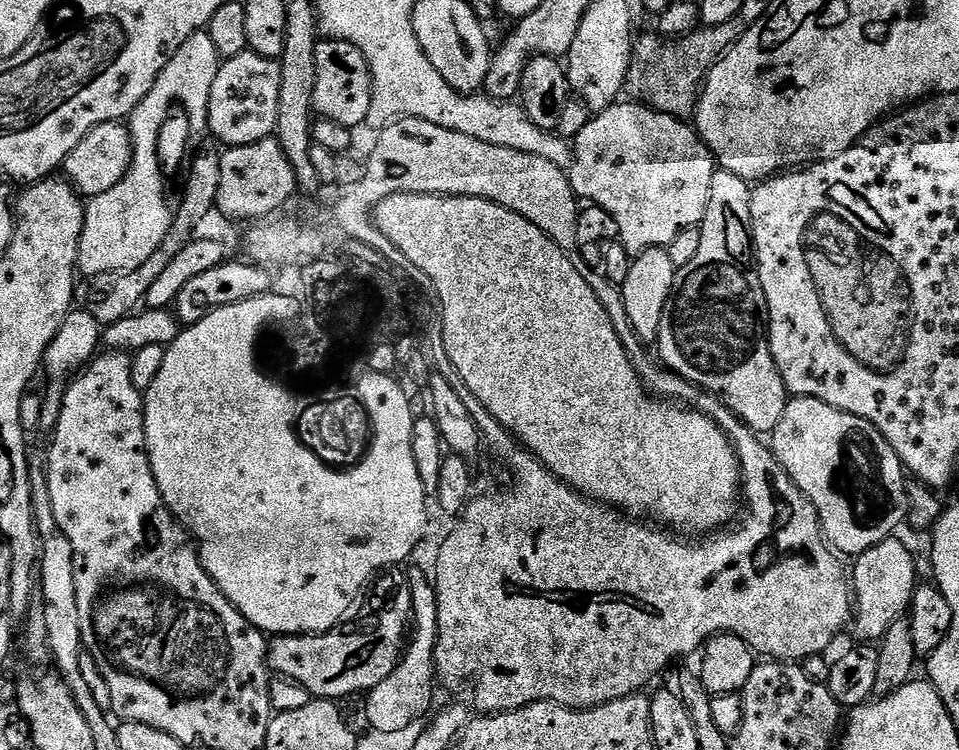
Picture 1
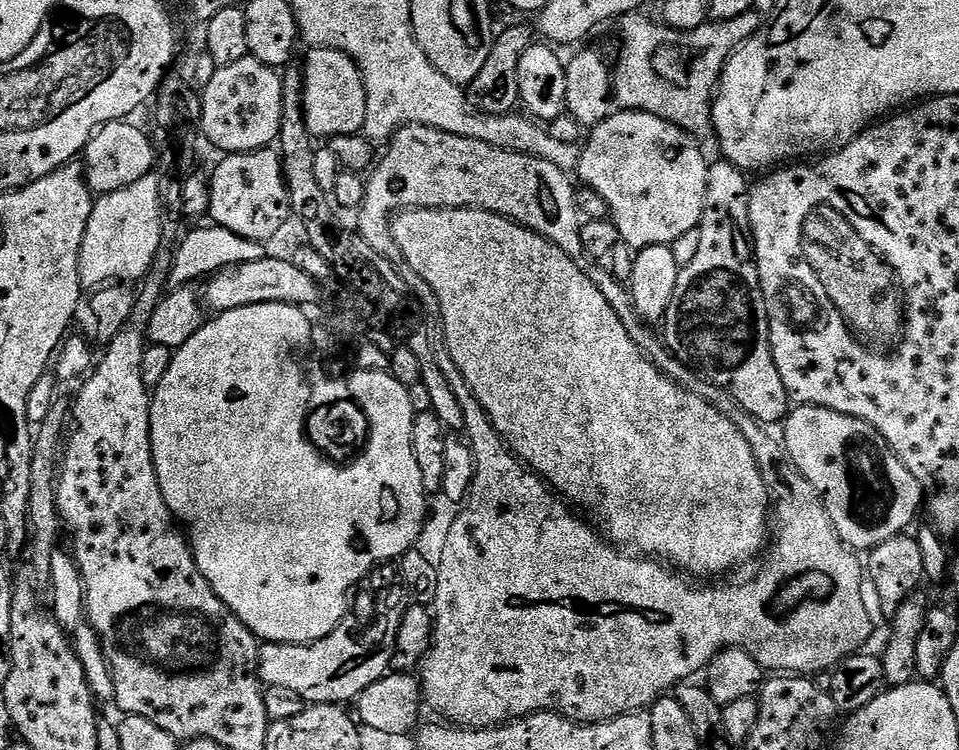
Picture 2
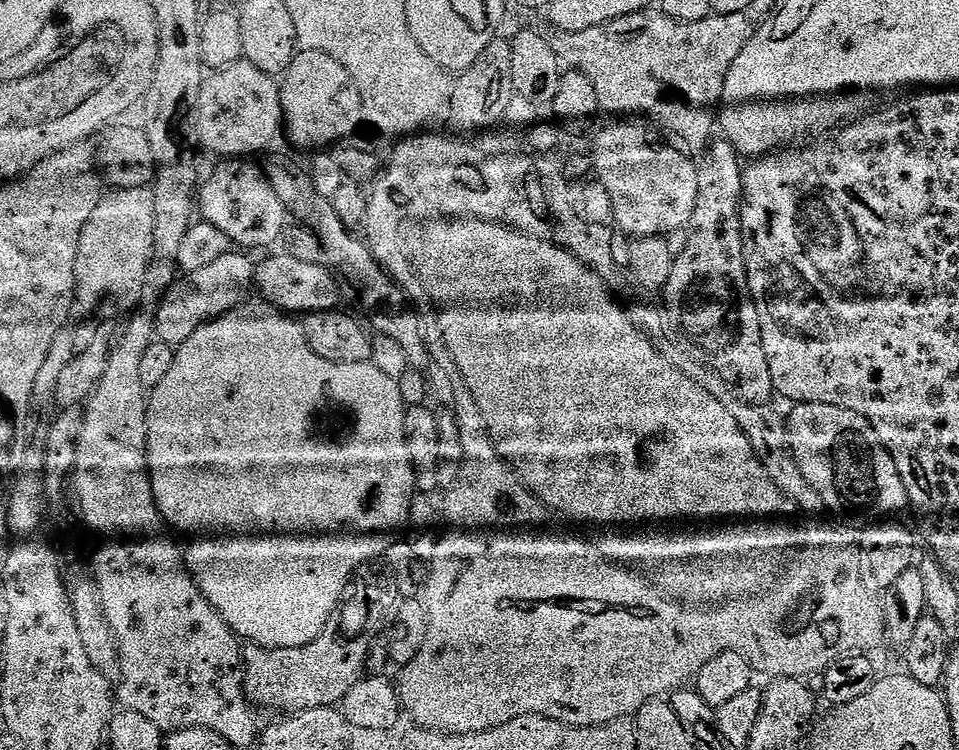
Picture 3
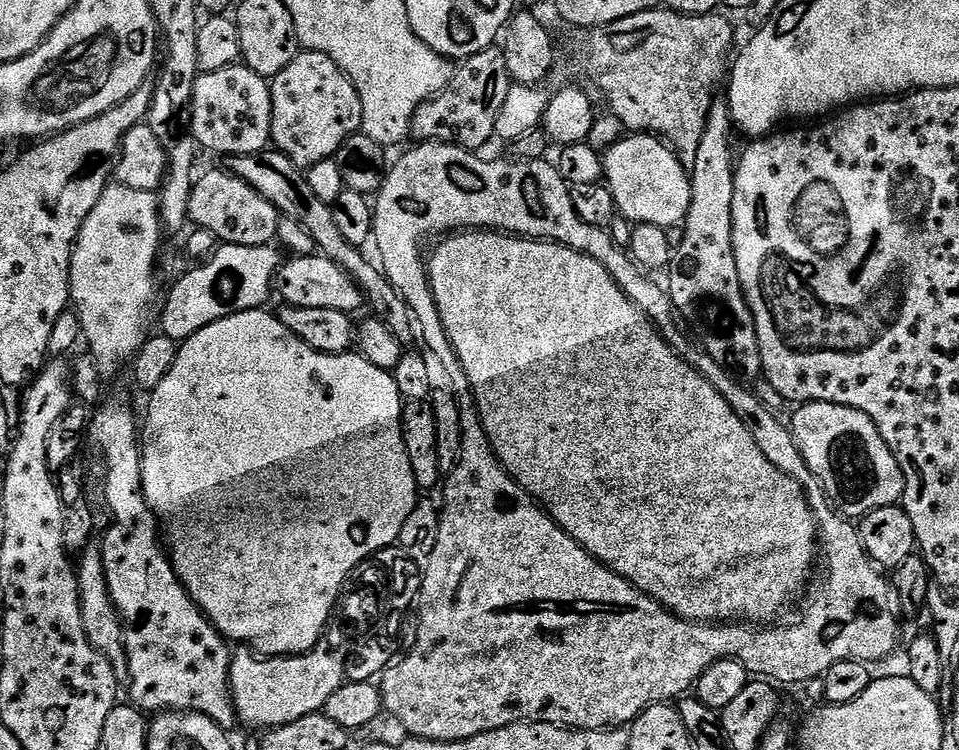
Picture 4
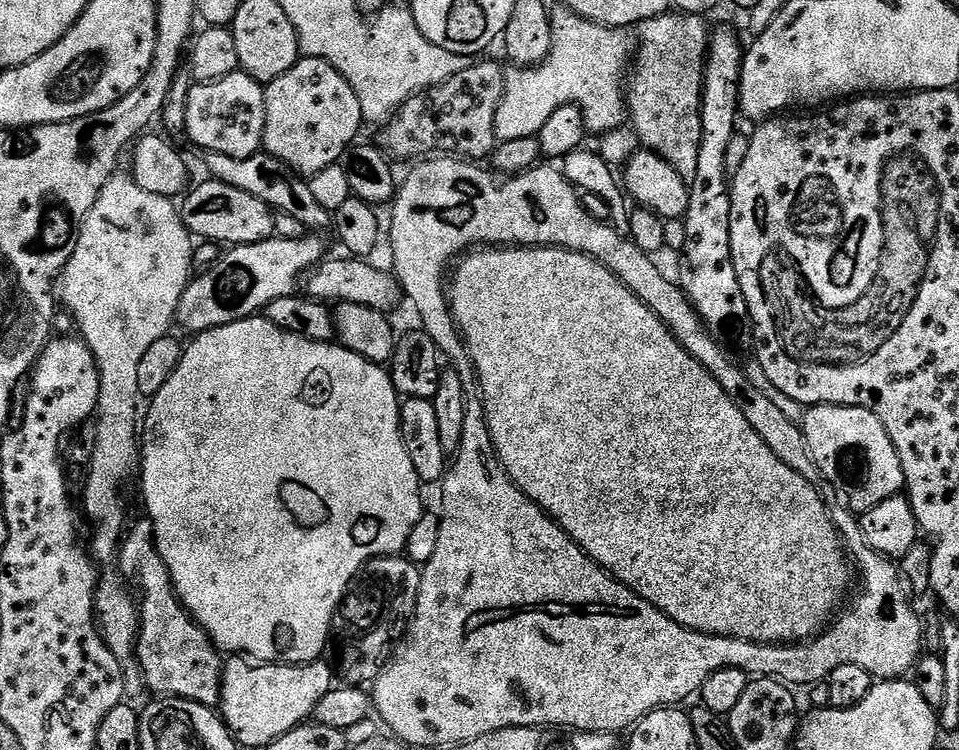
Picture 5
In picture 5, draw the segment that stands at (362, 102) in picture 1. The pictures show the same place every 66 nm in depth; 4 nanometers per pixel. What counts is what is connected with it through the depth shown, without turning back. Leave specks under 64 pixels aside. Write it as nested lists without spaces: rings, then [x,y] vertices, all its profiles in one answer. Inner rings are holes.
[[[304,56],[294,67],[286,70],[282,78],[274,78],[264,89],[266,120],[264,122],[263,151],[278,159],[292,172],[307,178],[326,170],[326,166],[337,163],[349,148],[357,143],[356,135],[364,124],[362,106],[358,94],[350,90],[350,82],[330,66],[330,62]]]

